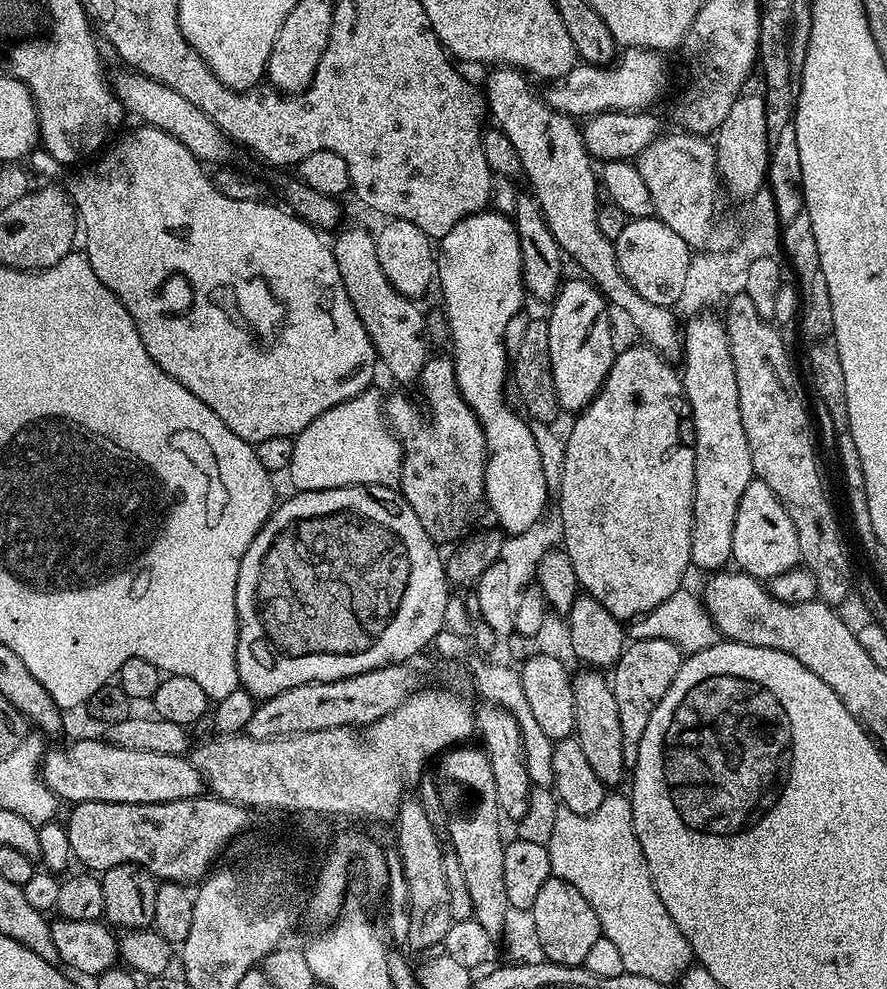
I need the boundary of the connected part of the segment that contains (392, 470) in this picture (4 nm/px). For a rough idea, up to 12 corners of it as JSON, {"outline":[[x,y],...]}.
{"outline":[[376,390],[318,414],[287,475],[395,489],[404,448]]}

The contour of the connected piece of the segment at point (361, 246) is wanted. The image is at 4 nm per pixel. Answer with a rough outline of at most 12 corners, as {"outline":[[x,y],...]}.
{"outline":[[376,236],[330,247],[379,363],[400,384],[430,358],[424,312],[382,272]]}

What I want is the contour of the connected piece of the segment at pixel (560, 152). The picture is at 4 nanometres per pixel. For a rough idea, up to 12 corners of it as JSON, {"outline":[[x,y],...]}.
{"outline":[[519,68],[486,108],[521,160],[563,255],[665,358],[672,308],[646,302],[598,226],[598,172],[579,123]]}

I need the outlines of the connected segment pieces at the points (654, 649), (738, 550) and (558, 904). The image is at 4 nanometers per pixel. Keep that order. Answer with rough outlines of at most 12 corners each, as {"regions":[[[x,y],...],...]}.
{"regions":[[[632,640],[611,669],[625,765],[681,663],[678,645]],[[755,478],[734,514],[732,560],[757,578],[801,563],[798,534]],[[548,877],[531,912],[551,963],[583,965],[602,934],[586,898]]]}

